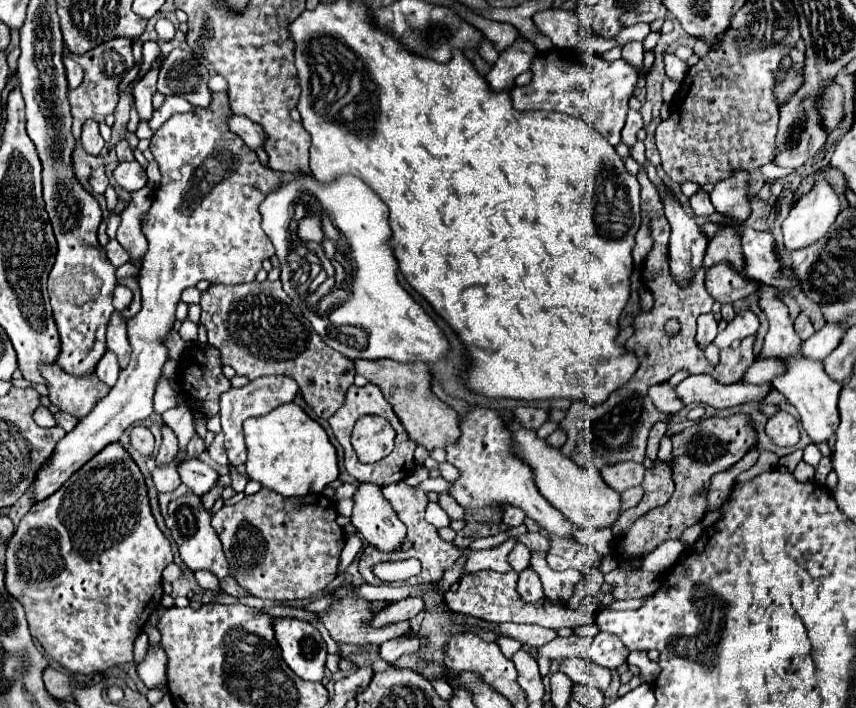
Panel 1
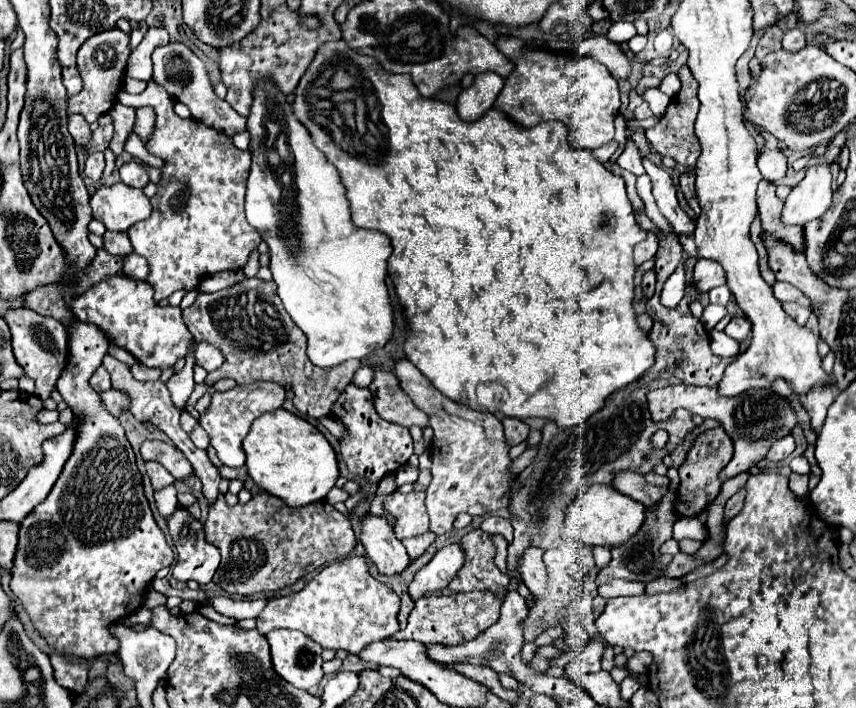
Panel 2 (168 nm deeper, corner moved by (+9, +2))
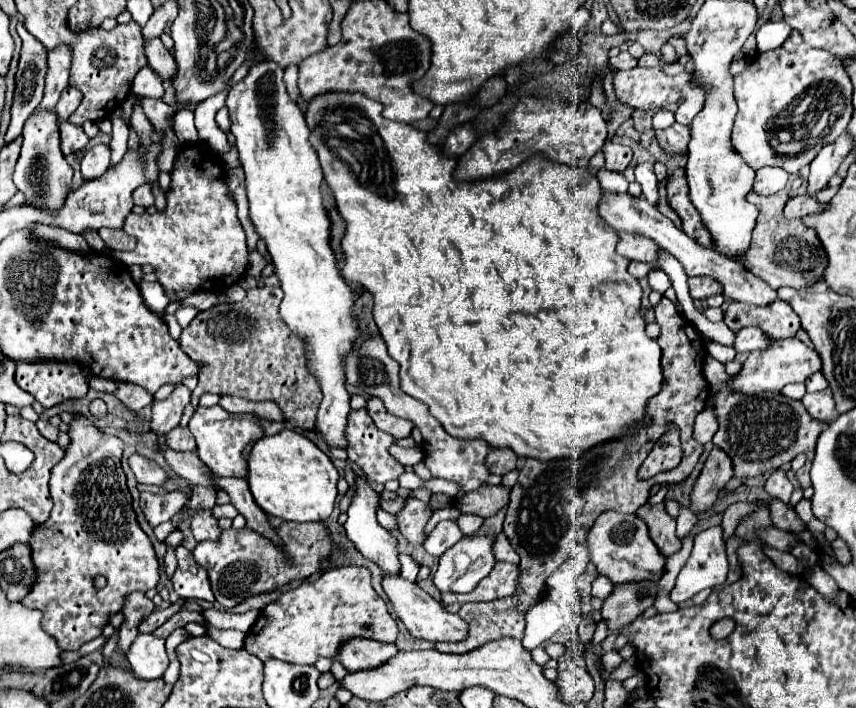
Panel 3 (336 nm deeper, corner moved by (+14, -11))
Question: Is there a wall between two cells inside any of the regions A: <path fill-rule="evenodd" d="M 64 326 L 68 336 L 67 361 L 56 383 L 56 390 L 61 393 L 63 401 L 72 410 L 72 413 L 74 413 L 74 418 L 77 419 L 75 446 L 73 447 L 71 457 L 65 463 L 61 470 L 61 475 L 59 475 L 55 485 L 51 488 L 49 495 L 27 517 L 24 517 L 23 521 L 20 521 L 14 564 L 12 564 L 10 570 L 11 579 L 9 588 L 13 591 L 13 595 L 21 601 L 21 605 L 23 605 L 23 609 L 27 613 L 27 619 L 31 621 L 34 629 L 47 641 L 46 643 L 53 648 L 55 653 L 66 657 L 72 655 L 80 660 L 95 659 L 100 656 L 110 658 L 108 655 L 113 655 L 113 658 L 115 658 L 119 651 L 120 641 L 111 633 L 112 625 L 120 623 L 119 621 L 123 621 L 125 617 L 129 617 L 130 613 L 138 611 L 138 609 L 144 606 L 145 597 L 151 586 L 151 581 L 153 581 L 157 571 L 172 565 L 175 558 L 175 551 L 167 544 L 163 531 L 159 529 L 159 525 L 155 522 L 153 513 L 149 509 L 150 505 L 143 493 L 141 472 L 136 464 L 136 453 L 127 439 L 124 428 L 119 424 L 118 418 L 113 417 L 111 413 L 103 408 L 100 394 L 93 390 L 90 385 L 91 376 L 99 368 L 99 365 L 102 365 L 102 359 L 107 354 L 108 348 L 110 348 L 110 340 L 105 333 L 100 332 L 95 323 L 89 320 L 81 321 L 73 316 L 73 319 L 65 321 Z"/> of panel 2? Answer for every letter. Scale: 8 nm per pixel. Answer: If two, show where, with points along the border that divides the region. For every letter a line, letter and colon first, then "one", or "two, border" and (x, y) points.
A: one

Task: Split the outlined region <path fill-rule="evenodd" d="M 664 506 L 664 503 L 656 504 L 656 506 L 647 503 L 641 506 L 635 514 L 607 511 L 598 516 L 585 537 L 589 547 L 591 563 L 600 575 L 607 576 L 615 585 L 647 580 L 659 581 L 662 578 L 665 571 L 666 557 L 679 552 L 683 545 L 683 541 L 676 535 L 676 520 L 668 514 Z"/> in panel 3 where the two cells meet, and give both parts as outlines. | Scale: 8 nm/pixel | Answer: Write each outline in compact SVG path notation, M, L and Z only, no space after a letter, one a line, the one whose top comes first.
M647 503L635 513L647 524L650 539L658 546L662 555L667 557L679 552L683 541L676 535L676 520L668 514L664 506L664 503L656 504L656 506Z
M607 511L600 514L594 525L585 534L591 563L598 573L610 578L615 585L640 581L659 581L664 575L666 557L650 539L645 522L635 514Z

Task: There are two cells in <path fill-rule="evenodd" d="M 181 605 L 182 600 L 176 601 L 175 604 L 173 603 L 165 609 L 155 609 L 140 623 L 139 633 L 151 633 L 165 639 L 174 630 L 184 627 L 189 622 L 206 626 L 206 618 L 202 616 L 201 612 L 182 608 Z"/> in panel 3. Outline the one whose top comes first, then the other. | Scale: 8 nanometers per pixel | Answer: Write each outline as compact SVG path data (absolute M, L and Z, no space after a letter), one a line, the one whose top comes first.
M182 600L176 601L175 604L166 607L165 609L155 609L152 614L147 616L142 623L140 623L139 633L152 633L159 626L163 625L171 616L181 609Z
M182 608L174 613L170 619L168 619L166 622L164 622L163 625L159 626L154 632L151 634L154 634L155 636L160 636L161 638L168 638L170 634L177 630L177 628L184 627L189 622L196 622L201 624L202 626L205 625L204 616L202 616L201 612L198 611L191 611L187 608Z

